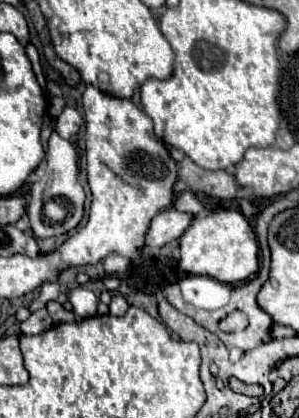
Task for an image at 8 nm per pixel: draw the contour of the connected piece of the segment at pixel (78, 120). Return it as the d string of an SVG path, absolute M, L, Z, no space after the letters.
M65 108L65 110L61 112L61 116L57 118L55 130L57 130L57 134L59 134L61 138L67 138L67 140L69 140L71 136L75 136L75 134L79 132L81 124L83 124L81 114L79 114L75 108Z

